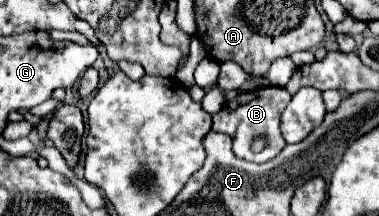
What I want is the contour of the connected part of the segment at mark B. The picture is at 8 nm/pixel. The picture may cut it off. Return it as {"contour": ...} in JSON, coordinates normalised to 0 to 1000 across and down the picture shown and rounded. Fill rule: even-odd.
{"contour":[[[681,403],[670,421],[649,421],[649,431],[628,431],[617,458],[596,468],[591,495],[559,542],[559,606],[580,606],[580,616],[623,616],[617,625],[617,718],[649,745],[670,745],[670,755],[697,755],[712,745],[718,727],[728,727],[755,653],[739,616],[739,532],[755,505],[755,486],[765,477],[765,431],[749,403]],[[675,625],[702,625],[712,634],[712,662],[702,671],[697,699],[686,708],[665,708],[660,699],[660,662]]]}

